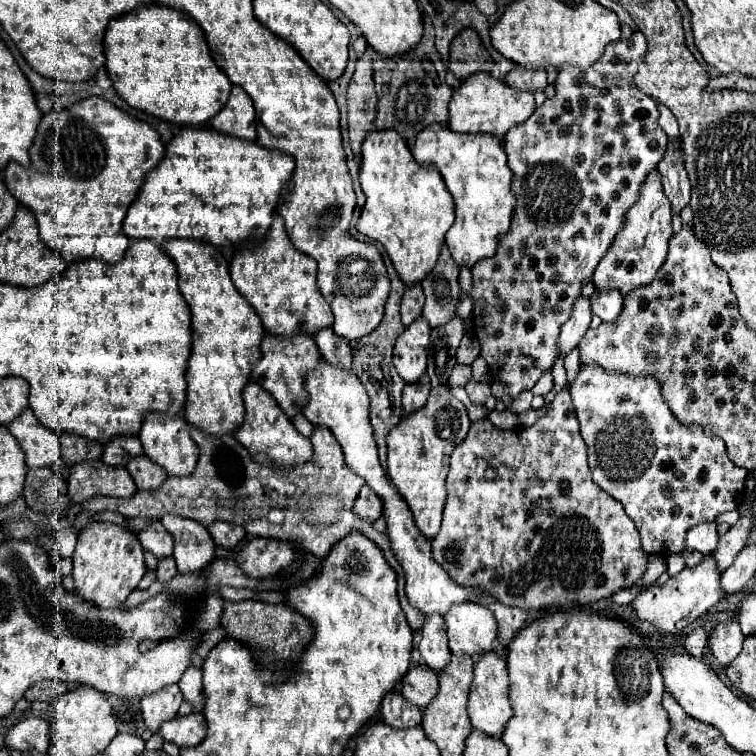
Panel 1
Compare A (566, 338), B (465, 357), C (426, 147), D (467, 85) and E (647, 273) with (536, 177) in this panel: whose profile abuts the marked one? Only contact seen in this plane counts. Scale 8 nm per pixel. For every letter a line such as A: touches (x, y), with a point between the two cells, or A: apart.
A: touches (564, 323)
B: touches (478, 342)
C: touches (512, 211)
D: touches (520, 123)
E: touches (623, 221)

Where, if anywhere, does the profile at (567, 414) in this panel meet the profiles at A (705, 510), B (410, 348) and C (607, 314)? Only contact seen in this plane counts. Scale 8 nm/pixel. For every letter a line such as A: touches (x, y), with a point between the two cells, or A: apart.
A: touches (596, 483)
B: apart
C: apart

